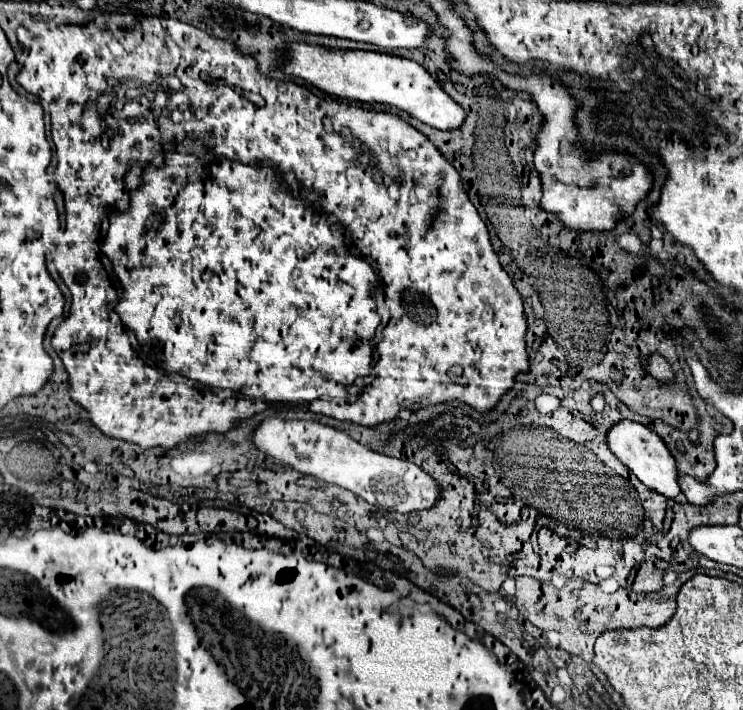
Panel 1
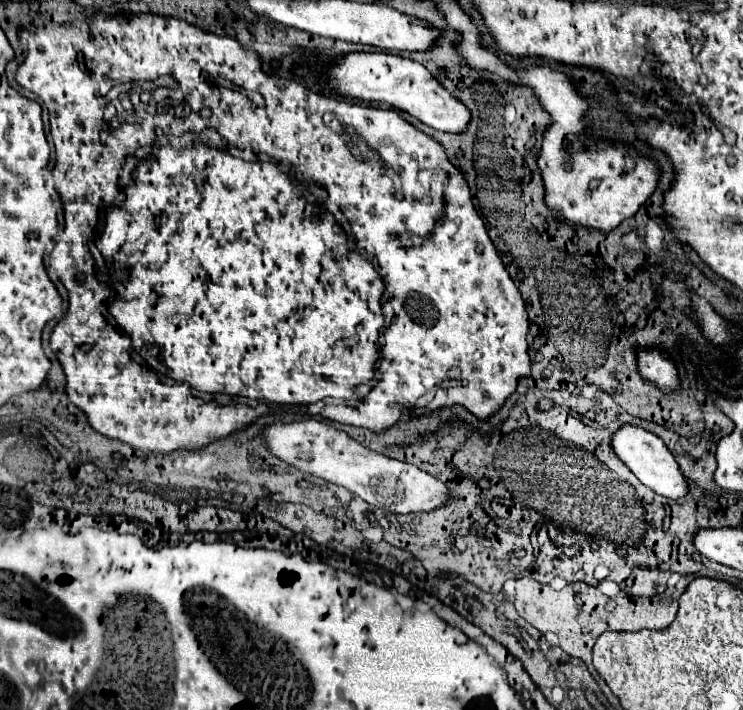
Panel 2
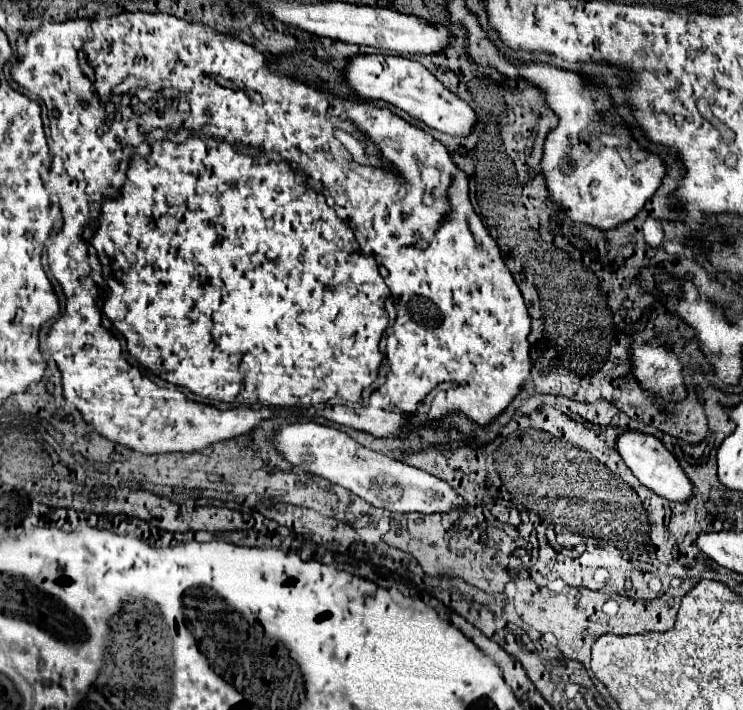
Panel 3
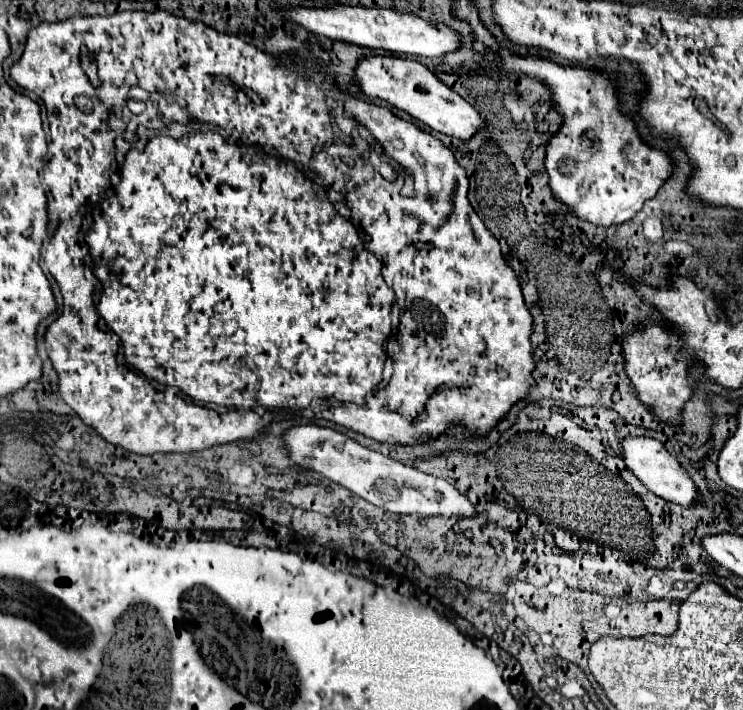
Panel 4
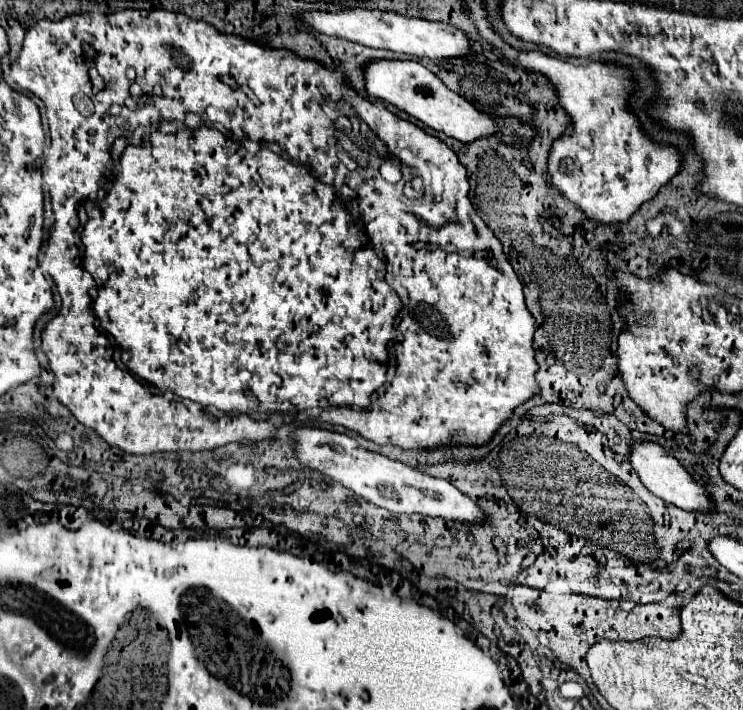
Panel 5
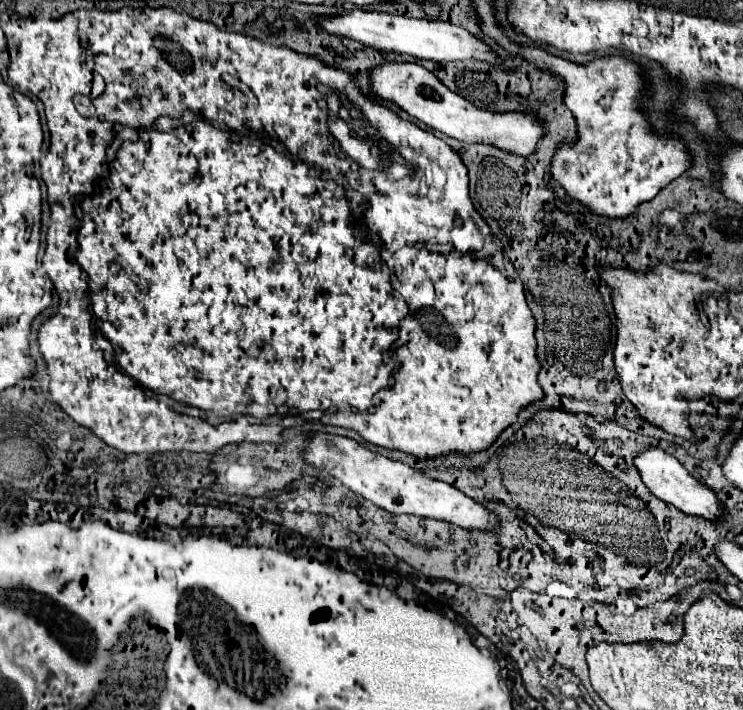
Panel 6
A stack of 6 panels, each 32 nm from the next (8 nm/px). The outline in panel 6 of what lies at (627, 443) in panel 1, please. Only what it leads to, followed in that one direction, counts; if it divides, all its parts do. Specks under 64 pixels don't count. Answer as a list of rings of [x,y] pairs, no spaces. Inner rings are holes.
[[[648,446],[646,450],[642,450],[636,458],[634,458],[634,466],[640,472],[640,478],[644,480],[644,484],[650,488],[652,494],[656,494],[660,500],[664,500],[666,504],[676,506],[678,510],[692,514],[692,516],[702,516],[708,520],[716,520],[722,512],[720,502],[716,500],[714,492],[708,490],[704,484],[700,484],[696,478],[692,478],[688,474],[688,470],[670,454],[666,454],[664,450],[656,448],[656,446]]]

